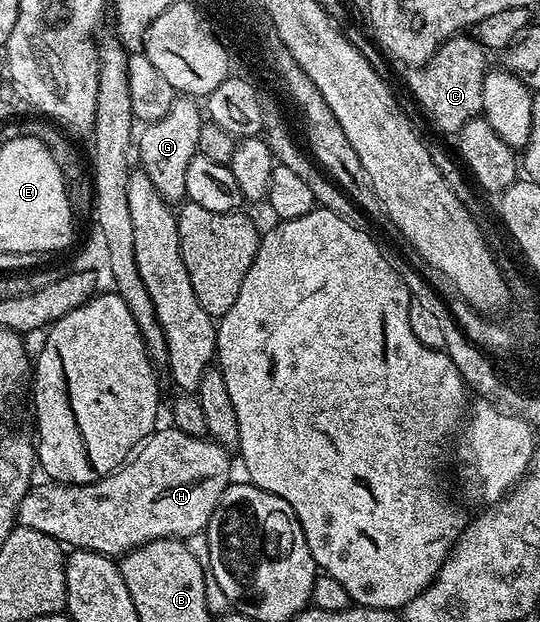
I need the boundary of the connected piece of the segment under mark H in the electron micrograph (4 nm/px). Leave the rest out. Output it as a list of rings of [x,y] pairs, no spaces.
[[[174,428],[156,429],[144,438],[137,453],[112,474],[84,486],[68,486],[65,482],[44,481],[44,486],[32,485],[19,502],[18,525],[45,532],[67,548],[92,550],[108,556],[122,556],[141,544],[162,538],[186,540],[194,533],[206,531],[209,516],[217,508],[217,500],[233,481],[229,450],[210,437],[185,436]]]

